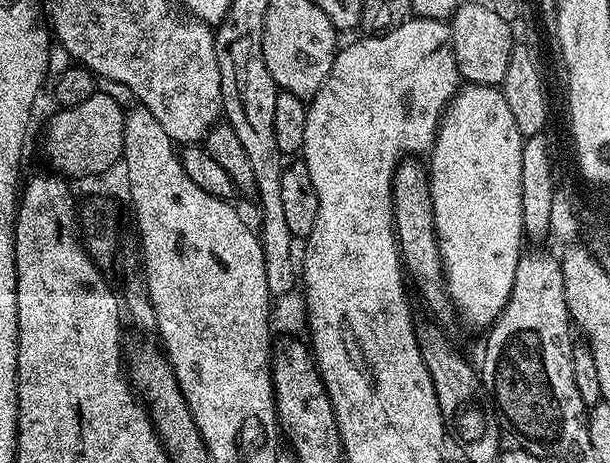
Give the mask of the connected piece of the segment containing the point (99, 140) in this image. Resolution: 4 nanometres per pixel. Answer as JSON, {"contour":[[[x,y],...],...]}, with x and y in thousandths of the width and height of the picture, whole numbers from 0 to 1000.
{"contour":[[[156,199],[130,229],[111,229],[93,240],[75,272],[69,324],[82,339],[80,365],[110,387],[154,384],[200,348],[203,320],[203,259],[207,238],[184,207]]]}

